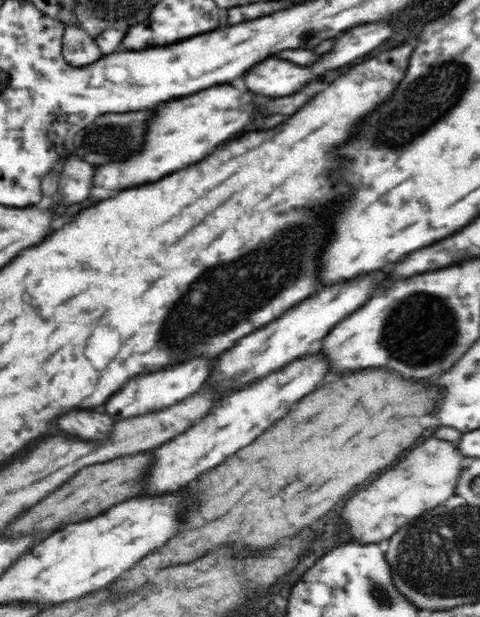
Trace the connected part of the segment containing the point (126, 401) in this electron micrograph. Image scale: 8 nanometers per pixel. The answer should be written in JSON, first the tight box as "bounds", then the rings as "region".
{"bounds":[101,360,208,420],"region":[[[188,360],[184,364],[176,364],[172,368],[166,367],[154,374],[136,376],[124,386],[124,390],[108,398],[108,406],[103,404],[101,408],[102,410],[108,408],[114,420],[122,420],[122,418],[142,416],[142,414],[166,408],[170,404],[176,404],[182,398],[188,398],[188,394],[196,394],[196,388],[200,388],[200,380],[204,380],[204,364],[208,364],[208,360]]]}

